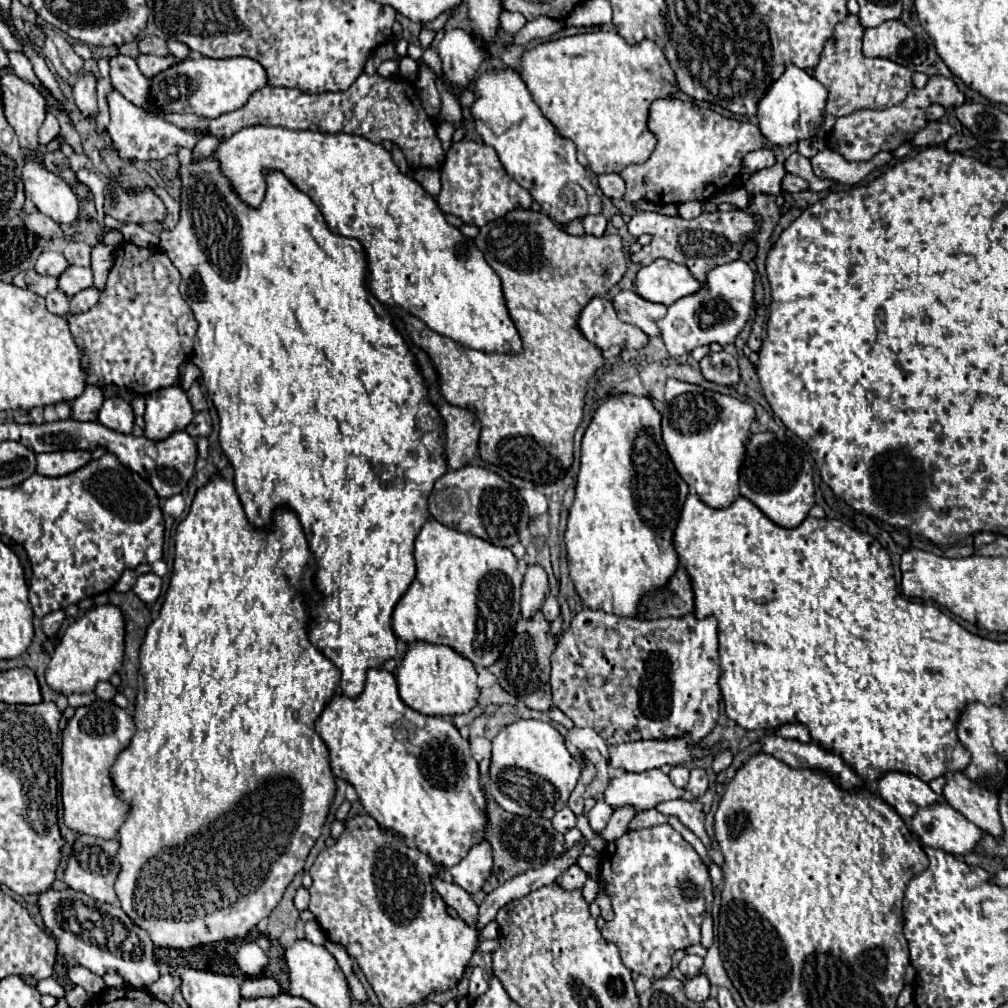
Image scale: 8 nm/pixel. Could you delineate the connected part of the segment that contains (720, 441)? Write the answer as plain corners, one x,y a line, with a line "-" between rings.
678,379
666,381
666,409
662,411
664,445
680,477
708,507
728,507
738,497
738,471
752,421
754,407
750,403

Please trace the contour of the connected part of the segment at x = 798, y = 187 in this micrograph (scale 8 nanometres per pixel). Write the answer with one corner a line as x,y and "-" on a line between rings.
788,173
788,175
784,177
784,181
782,181
782,189
784,189
784,191
790,191
790,193
794,193
794,191
806,191
806,189
808,189
808,183
806,183
804,179

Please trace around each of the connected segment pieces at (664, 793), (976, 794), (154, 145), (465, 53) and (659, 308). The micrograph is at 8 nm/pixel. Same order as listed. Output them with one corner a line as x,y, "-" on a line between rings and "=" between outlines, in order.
650,769
644,773
624,773
622,777
610,779
604,791
604,801
612,809
632,805
638,813
642,813
664,801
680,799
682,795
684,789
676,789
664,771
=
948,771
944,773
944,777
946,777
946,785
942,791
944,799
968,821
978,825
982,831
1000,837
1002,825
996,809
996,795
978,787
962,773
=
112,89
108,93
106,101
110,105
110,125
108,125
106,131
112,139
112,145
118,149
120,157
126,159
126,161
132,161
132,159
140,159
140,161
164,159
164,157
176,153
180,147
192,149
196,145
196,141
200,139
200,137
192,137
192,133
184,133
182,129
178,129
176,125
160,119
158,115
152,115
146,109
140,109
140,107
132,105
116,89
=
452,29
440,39
438,55
442,59
442,71
450,83
454,83
456,89
464,89
486,59
486,49
468,31
=
628,289
618,291
612,297
612,305
614,305
614,309
622,321
640,327
650,337
660,335
660,329
656,327
654,319
664,317
664,313
666,313
664,305
646,301
636,291
628,291

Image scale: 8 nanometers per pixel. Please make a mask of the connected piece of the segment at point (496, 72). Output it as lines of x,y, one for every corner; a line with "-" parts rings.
490,69
474,81
474,103
470,107
482,141
496,149
506,173
530,191
542,211
562,227
574,219
602,211
596,185
576,159
572,141
556,135
554,125
540,113
526,83
512,69

